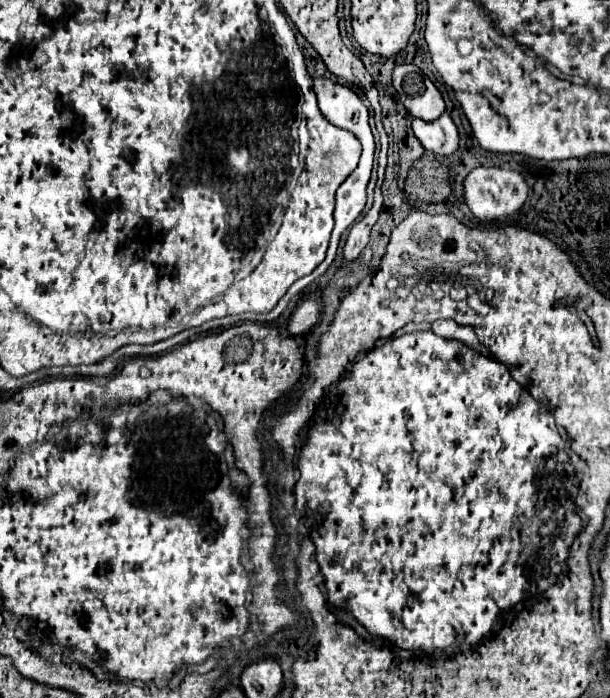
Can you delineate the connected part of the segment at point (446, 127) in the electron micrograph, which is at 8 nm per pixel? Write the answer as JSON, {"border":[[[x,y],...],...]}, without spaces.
{"border":[[[447,112],[433,122],[413,120],[413,132],[427,152],[451,156],[459,148],[459,132]]]}

